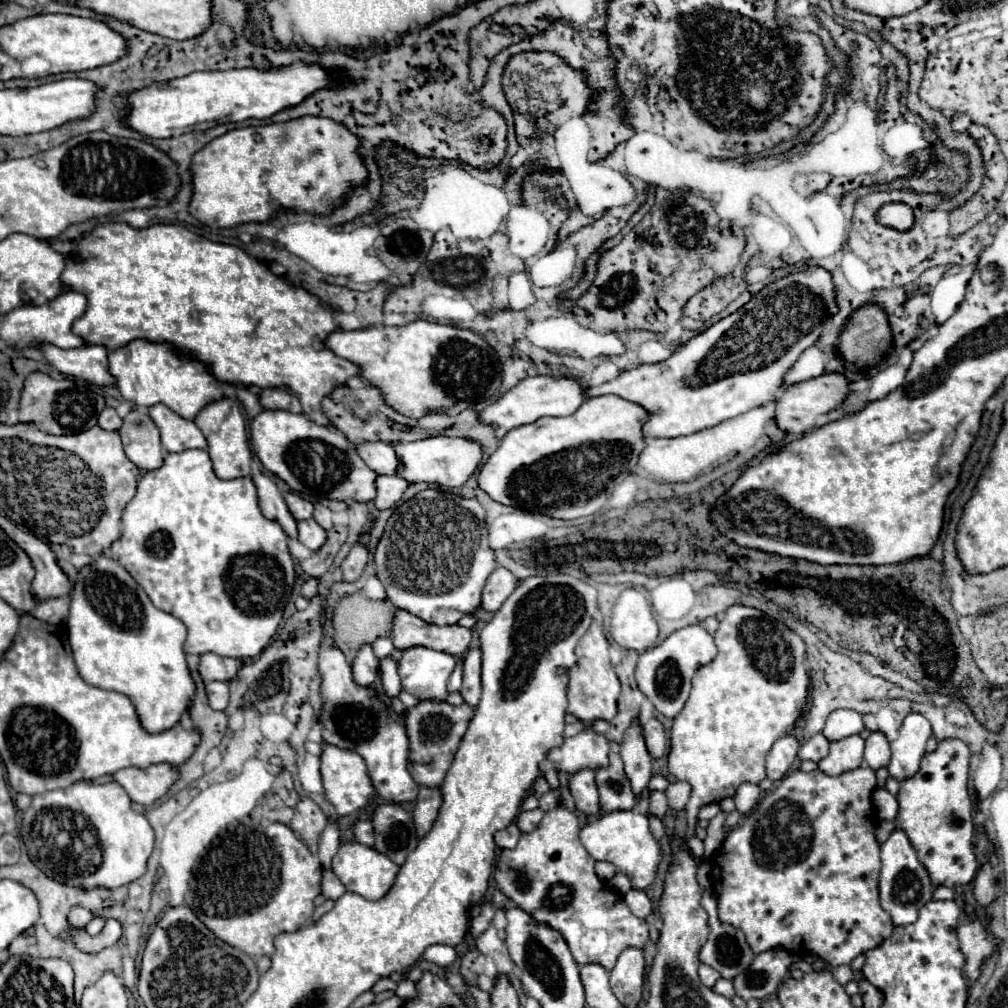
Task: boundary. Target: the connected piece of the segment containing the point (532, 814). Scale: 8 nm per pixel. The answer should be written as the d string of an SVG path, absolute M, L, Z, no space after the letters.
M533 809L533 811L521 811L519 817L517 817L517 827L523 831L523 833L529 833L537 827L537 823L541 821L543 817L543 811L541 809Z

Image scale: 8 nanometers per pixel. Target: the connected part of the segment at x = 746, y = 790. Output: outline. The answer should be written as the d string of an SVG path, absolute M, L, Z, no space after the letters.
M745 783L745 785L741 785L741 787L737 789L733 801L735 801L735 807L737 807L739 813L749 813L749 811L757 805L759 797L761 797L761 789L759 789L757 785Z

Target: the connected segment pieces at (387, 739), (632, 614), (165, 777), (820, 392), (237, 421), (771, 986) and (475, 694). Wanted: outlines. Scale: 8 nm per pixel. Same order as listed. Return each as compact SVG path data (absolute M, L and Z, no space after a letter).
M321 637L319 649L319 673L321 673L321 707L317 721L323 725L323 741L353 753L359 753L369 769L371 781L377 793L389 803L415 801L419 785L413 781L409 771L409 739L405 727L395 719L387 703L371 687L361 687L353 681L351 665L345 653L329 639Z
M635 587L621 593L611 615L611 635L621 647L635 649L639 653L655 645L657 621L645 593Z
M151 765L147 769L121 769L113 775L113 781L125 789L133 803L147 807L161 799L177 777L179 773L171 765Z
M827 373L821 377L815 377L807 383L797 383L791 385L787 389L783 389L783 393L777 399L777 409L775 409L775 423L779 425L779 429L783 429L785 433L805 433L807 429L813 427L815 419L823 413L829 413L831 409L839 407L843 403L843 399L849 393L849 381L845 379L845 375L839 373Z
M223 397L219 401L211 401L205 405L197 417L195 417L197 427L203 431L207 443L209 443L209 457L213 461L213 471L219 479L237 479L237 477L247 477L251 475L251 449L247 443L247 431L245 431L245 419L241 405L229 397Z
M771 949L771 951L759 953L755 961L749 965L749 969L739 973L733 979L735 993L745 1001L765 999L773 995L783 983L789 971L789 965L793 961L795 957L785 949Z
M471 649L463 661L463 685L461 685L463 703L477 709L481 697L481 651Z

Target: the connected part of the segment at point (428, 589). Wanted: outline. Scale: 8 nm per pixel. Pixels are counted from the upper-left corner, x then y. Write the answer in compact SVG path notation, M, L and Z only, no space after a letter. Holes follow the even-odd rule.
M443 489L419 491L413 499L399 505L389 517L375 549L377 577L385 585L387 599L395 605L399 597L411 595L413 599L403 601L403 611L435 625L451 625L463 615L471 615L481 605L481 591L496 568L483 517L485 511L477 499L467 499ZM415 593L419 593L419 599L429 599L417 601Z

